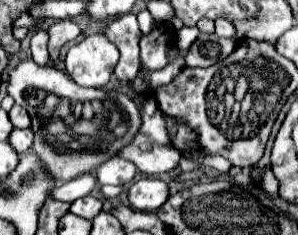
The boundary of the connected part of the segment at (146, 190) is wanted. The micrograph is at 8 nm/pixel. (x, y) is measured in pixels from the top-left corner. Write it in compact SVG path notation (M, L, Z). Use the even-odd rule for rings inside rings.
M142 177L128 191L128 201L132 209L138 211L158 211L170 197L170 185L160 179Z

